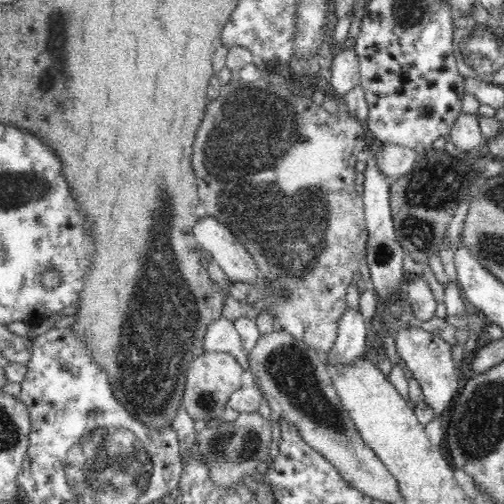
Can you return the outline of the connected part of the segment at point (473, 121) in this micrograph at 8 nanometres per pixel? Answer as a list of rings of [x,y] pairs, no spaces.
[[[462,113],[454,121],[449,136],[457,150],[465,154],[476,154],[485,145],[476,113]]]

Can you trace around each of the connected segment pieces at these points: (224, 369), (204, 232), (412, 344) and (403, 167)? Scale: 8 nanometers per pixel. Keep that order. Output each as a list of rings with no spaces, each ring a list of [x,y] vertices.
[[[205,352],[190,362],[181,403],[199,426],[222,418],[230,395],[241,387],[244,368],[227,352]]]
[[[201,213],[198,222],[193,226],[193,234],[198,244],[204,251],[210,252],[213,258],[226,273],[226,276],[233,283],[256,283],[258,276],[258,265],[254,261],[254,257],[248,253],[246,246],[242,245],[236,237],[232,234],[232,231],[224,226],[221,222],[218,222],[214,217]]]
[[[402,326],[394,332],[396,352],[412,371],[419,382],[425,401],[436,417],[442,416],[452,406],[452,398],[459,392],[462,381],[456,375],[456,365],[452,359],[452,345],[444,341],[440,334],[434,335],[418,326]]]
[[[386,144],[378,152],[376,165],[386,175],[388,182],[392,183],[410,172],[418,158],[416,150],[405,148],[400,144]]]

